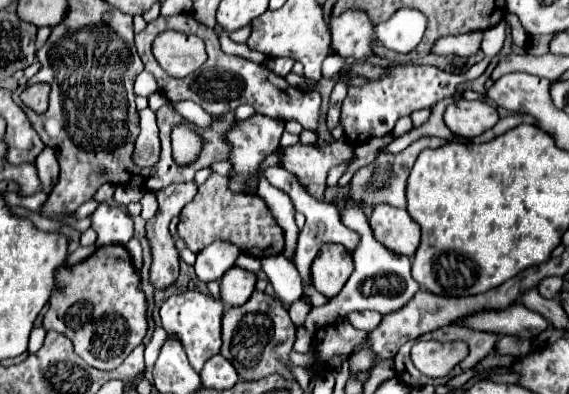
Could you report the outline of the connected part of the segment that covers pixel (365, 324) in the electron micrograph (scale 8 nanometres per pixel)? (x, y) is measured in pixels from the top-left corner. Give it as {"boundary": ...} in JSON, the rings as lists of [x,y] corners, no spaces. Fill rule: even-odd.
{"boundary":[[[366,310],[366,312],[352,312],[352,314],[348,314],[348,320],[350,320],[350,324],[352,324],[354,328],[372,332],[372,330],[380,324],[382,314],[378,314],[378,312],[368,312],[368,310]]]}

